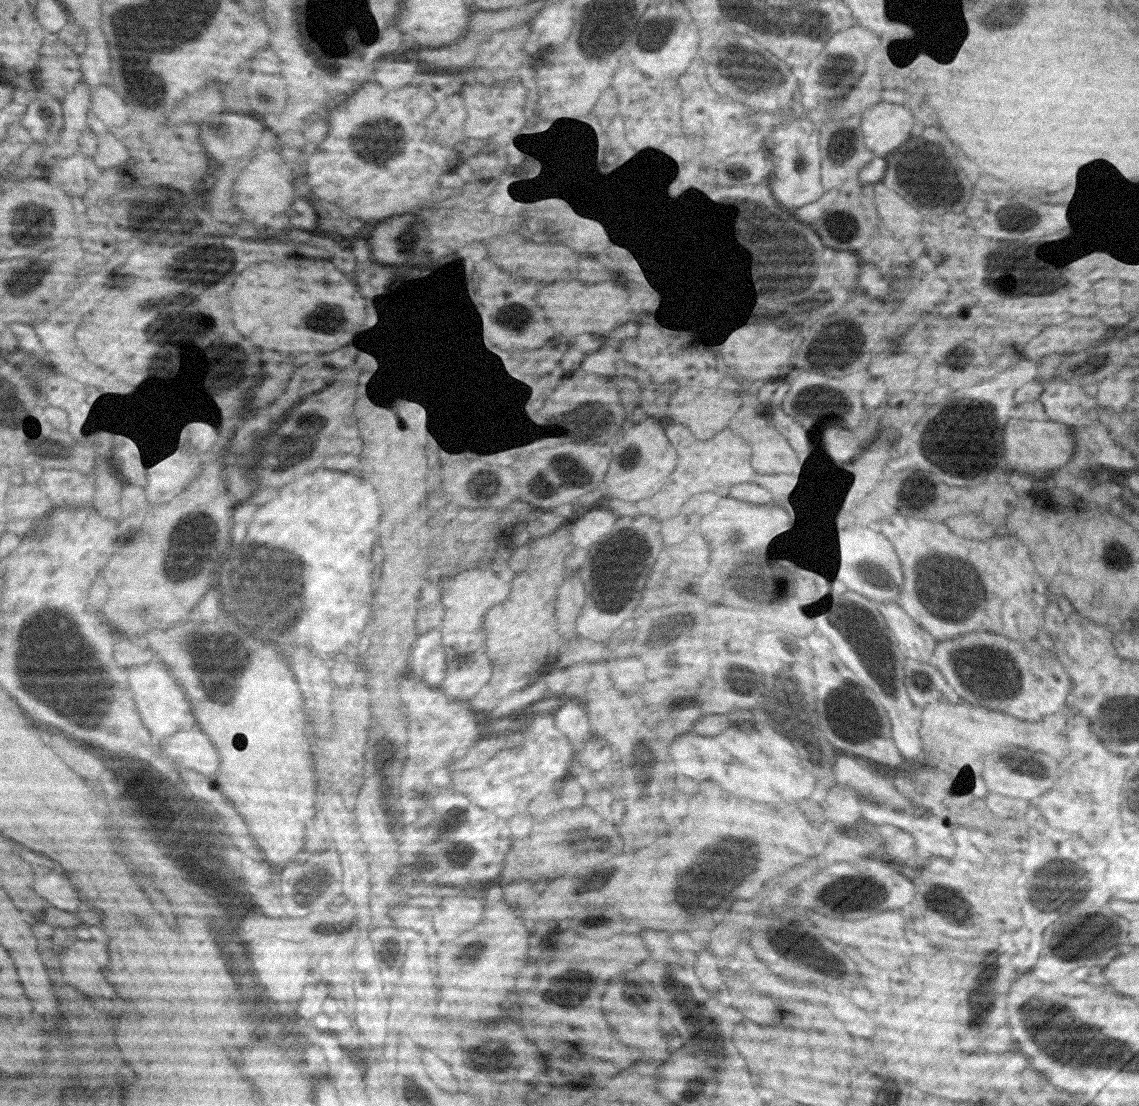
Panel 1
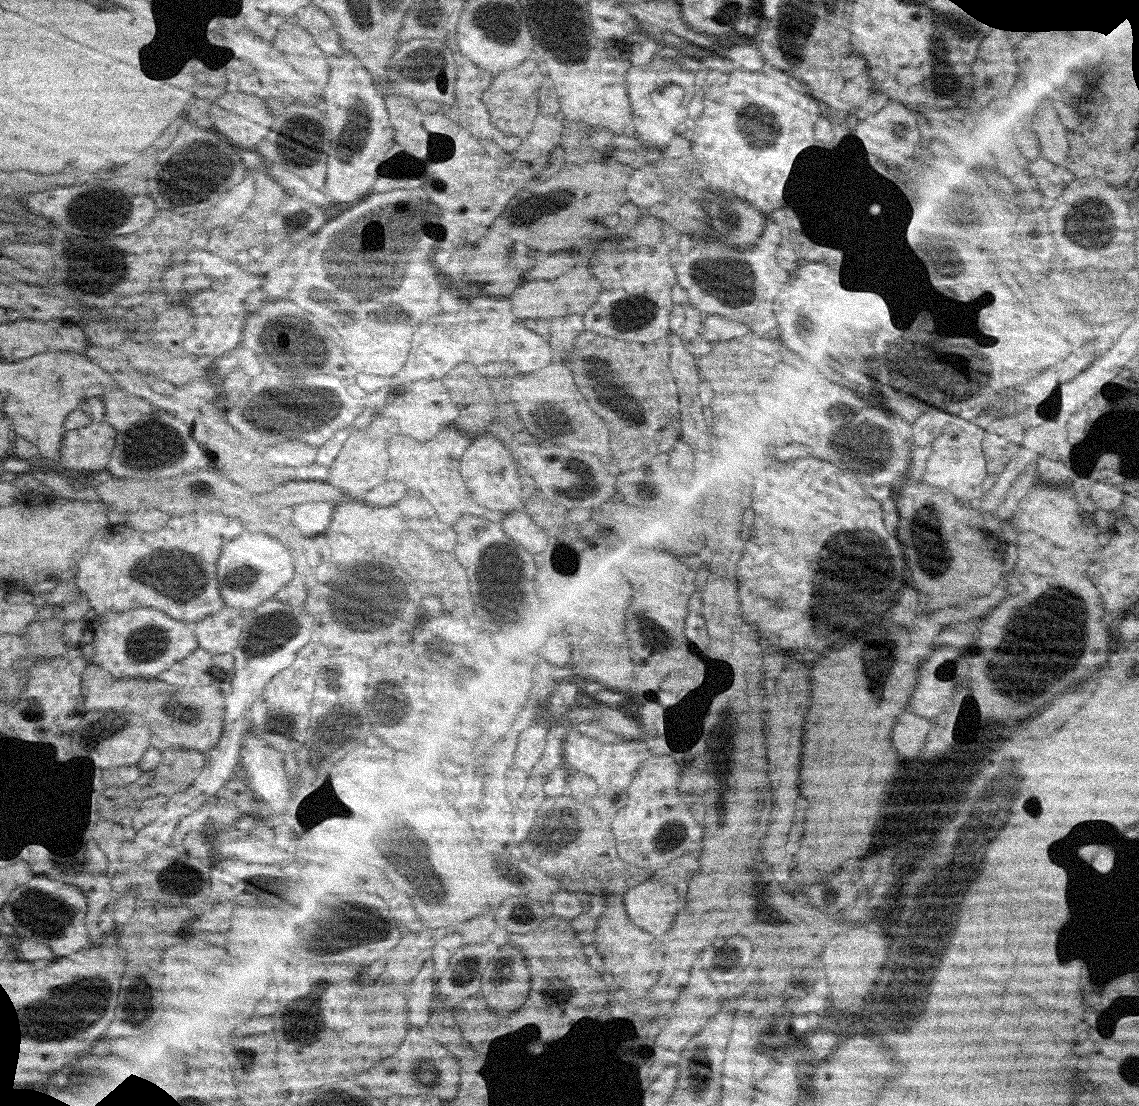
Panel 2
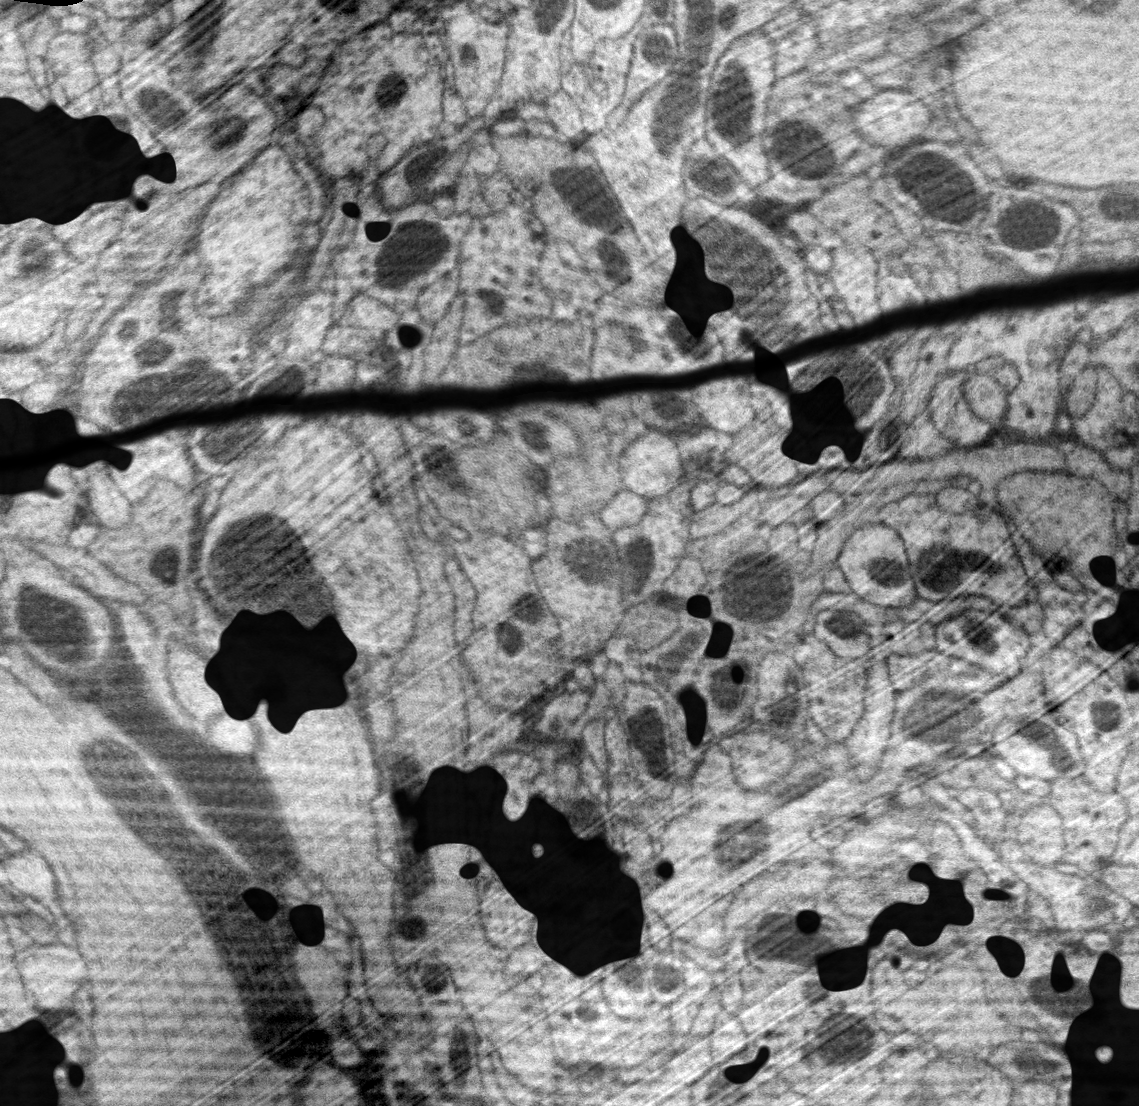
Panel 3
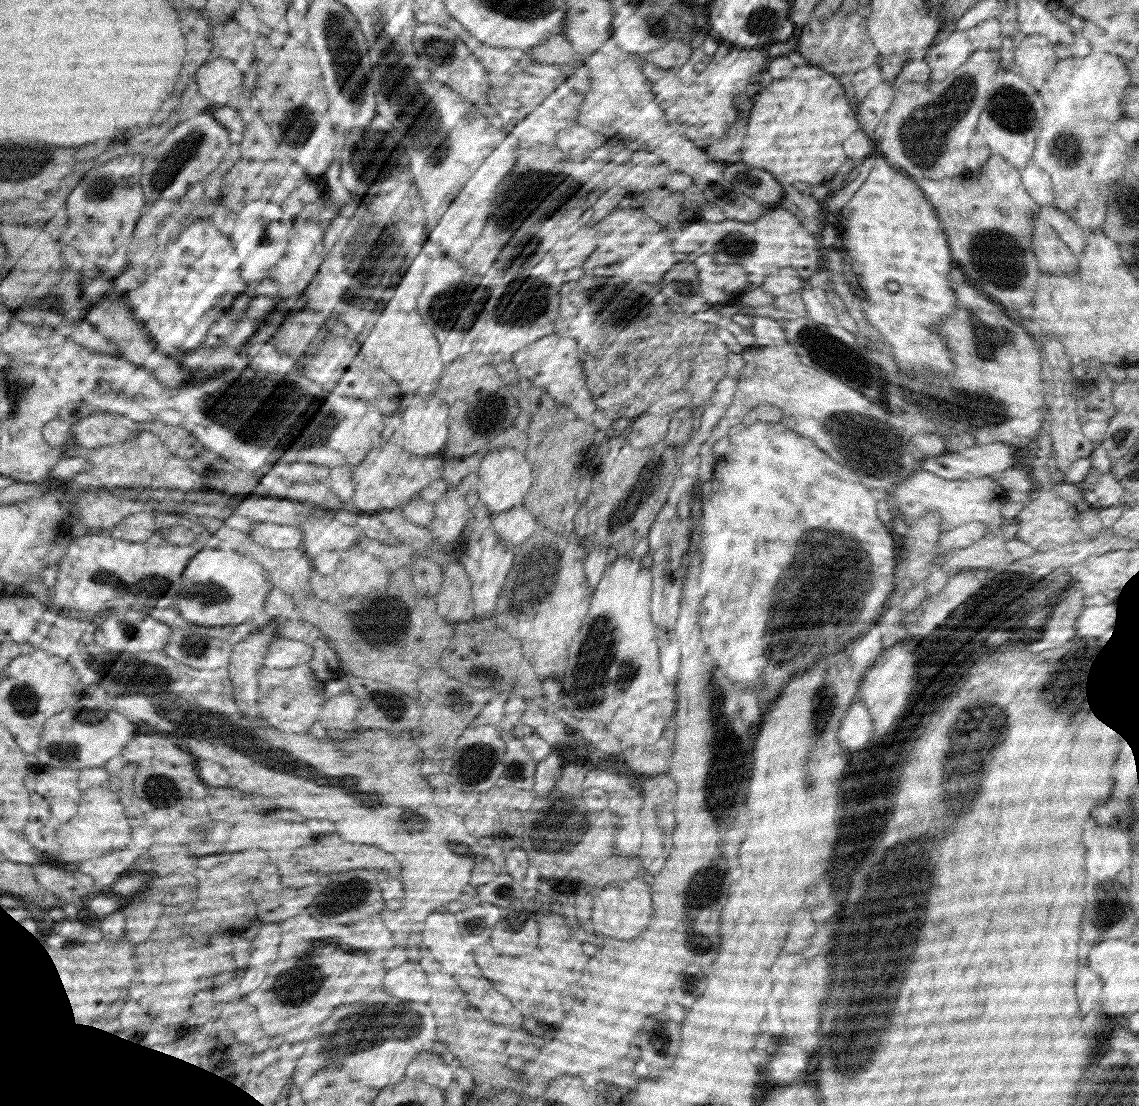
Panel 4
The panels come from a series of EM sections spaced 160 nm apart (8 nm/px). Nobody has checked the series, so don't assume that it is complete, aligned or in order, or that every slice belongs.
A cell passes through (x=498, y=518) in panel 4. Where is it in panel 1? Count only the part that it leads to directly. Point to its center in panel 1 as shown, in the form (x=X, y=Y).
(x=595, y=524)

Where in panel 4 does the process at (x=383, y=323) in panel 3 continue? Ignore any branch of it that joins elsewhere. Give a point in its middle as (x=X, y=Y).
(x=787, y=281)

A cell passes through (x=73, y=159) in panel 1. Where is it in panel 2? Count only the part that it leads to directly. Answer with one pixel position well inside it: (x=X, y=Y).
(x=1053, y=180)

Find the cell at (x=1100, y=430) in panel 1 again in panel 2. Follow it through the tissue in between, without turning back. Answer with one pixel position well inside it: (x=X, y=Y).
(x=44, y=389)

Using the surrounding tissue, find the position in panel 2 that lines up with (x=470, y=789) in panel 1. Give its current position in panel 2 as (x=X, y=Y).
(x=648, y=774)

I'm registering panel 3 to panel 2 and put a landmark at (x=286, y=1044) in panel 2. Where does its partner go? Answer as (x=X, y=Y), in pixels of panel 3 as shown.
(x=859, y=1062)

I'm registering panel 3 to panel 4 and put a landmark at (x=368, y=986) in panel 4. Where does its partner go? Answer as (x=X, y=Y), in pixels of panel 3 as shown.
(x=774, y=1047)

